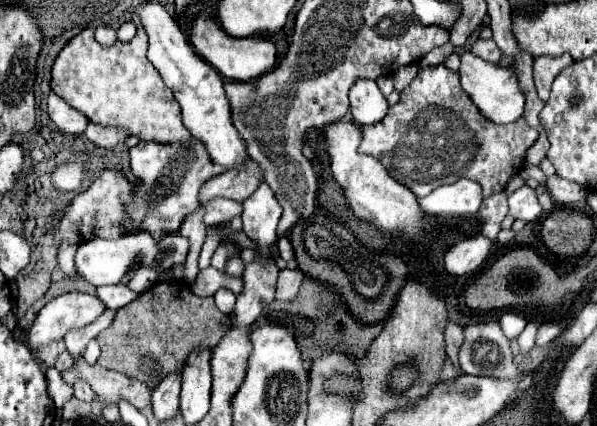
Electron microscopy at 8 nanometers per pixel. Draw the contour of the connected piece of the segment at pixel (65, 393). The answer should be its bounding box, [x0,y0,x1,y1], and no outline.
[46,368,72,408]

